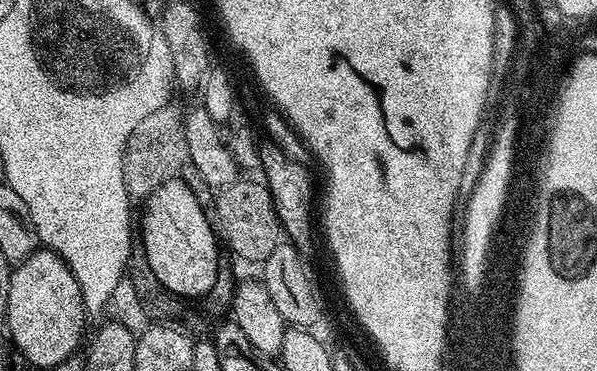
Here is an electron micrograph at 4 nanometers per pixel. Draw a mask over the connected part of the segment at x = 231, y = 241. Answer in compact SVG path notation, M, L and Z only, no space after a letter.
M239 178L228 189L217 193L218 202L212 208L212 216L216 221L216 232L219 237L242 260L258 260L265 262L268 254L276 250L283 239L283 230L278 221L273 198L265 183Z

